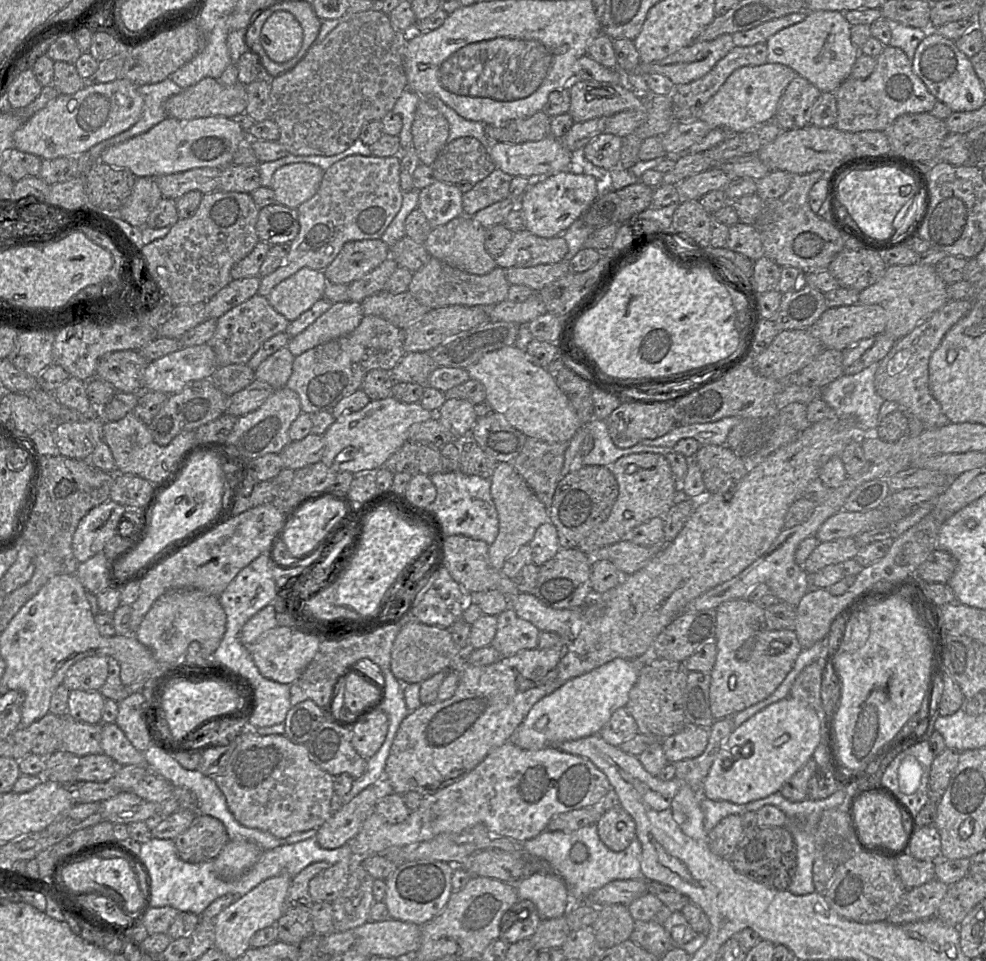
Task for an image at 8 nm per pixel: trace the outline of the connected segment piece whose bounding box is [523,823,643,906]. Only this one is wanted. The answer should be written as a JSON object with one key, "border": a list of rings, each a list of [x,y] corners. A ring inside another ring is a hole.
{"border":[[[597,824],[584,825],[574,831],[545,830],[535,838],[523,842],[524,850],[533,858],[545,861],[566,883],[573,904],[583,903],[595,890],[615,880],[643,879],[641,871],[642,845],[635,838],[623,851],[610,850],[600,839]],[[576,843],[582,843],[588,851],[588,858],[576,863],[570,858],[570,851]]]}

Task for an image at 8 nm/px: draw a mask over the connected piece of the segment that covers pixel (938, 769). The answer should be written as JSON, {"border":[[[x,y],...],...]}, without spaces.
{"border":[[[946,748],[934,757],[931,765],[928,795],[929,800],[938,803],[949,784],[950,778],[958,765],[960,752]]]}

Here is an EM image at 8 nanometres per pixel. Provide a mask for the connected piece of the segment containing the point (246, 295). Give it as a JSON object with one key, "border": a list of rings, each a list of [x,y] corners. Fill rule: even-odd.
{"border":[[[259,276],[232,279],[229,284],[206,301],[206,319],[218,319],[233,307],[250,299],[258,293],[259,285]]]}

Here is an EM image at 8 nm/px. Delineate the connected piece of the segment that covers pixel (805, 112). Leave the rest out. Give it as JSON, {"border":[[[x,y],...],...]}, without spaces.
{"border":[[[797,75],[780,97],[772,121],[782,131],[810,125],[813,108],[821,91],[807,79]]]}

